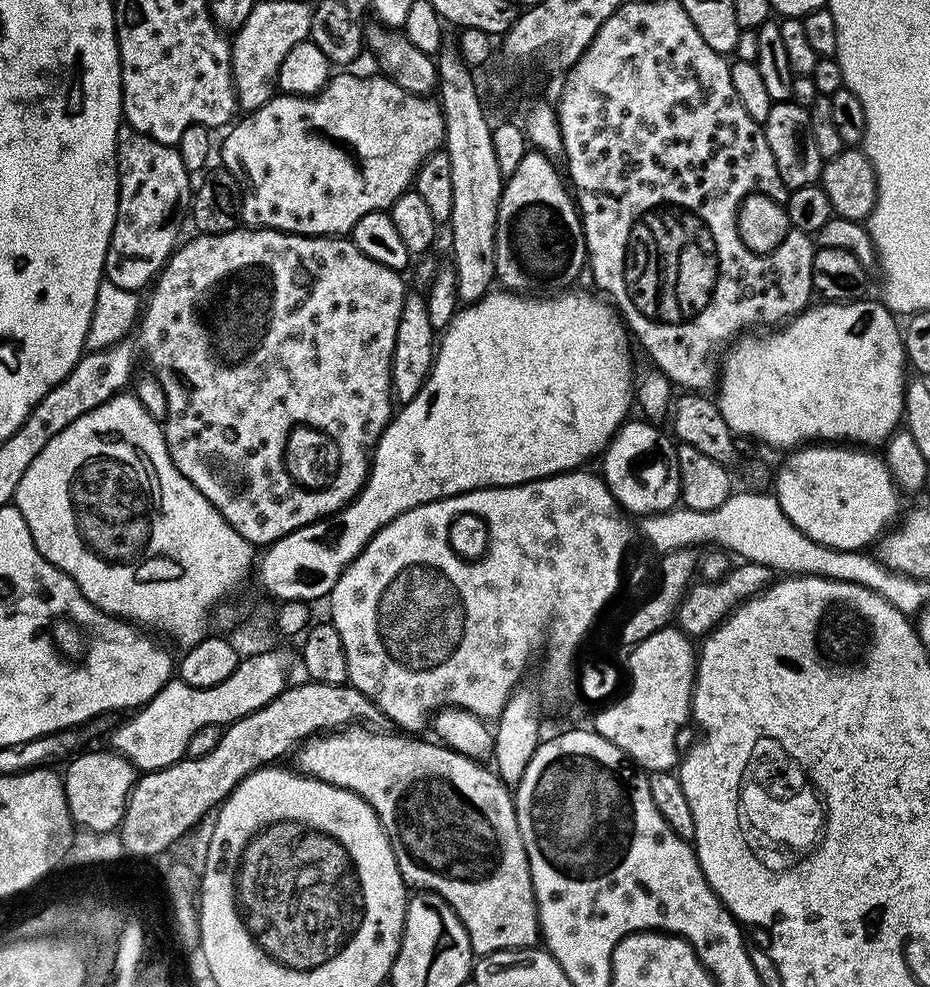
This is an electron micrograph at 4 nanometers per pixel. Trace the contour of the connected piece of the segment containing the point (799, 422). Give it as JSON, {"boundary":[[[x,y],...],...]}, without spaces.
{"boundary":[[[868,299],[813,303],[783,326],[769,331],[772,332],[769,336],[748,334],[737,339],[728,352],[725,370],[723,367],[718,376],[720,413],[733,433],[753,436],[772,448],[783,450],[795,450],[813,442],[883,445],[904,420],[906,357],[897,317],[879,299]]]}

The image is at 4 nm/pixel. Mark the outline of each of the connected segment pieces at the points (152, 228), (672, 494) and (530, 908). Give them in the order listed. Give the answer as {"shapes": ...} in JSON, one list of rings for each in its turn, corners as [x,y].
{"shapes":[[[[121,126],[118,130],[118,138],[116,139],[116,169],[118,170],[118,178],[120,179],[120,189],[118,190],[118,210],[116,211],[116,221],[114,222],[114,230],[112,231],[112,237],[108,243],[108,249],[106,250],[106,258],[104,259],[104,274],[106,280],[113,283],[114,286],[121,287],[123,290],[139,293],[140,288],[147,289],[149,285],[155,281],[159,276],[161,268],[168,262],[168,257],[176,251],[178,247],[178,239],[176,235],[180,232],[180,211],[185,211],[186,205],[190,200],[190,184],[188,188],[188,180],[190,180],[190,173],[186,170],[186,166],[182,166],[182,158],[180,157],[179,147],[163,144],[158,142],[154,138],[150,138],[146,134],[142,134],[138,130],[127,126]]],[[[632,418],[621,424],[604,449],[602,479],[625,513],[637,512],[637,517],[643,518],[677,507],[680,499],[680,479],[676,444],[667,435],[664,437],[656,429],[655,423],[640,420]]],[[[349,726],[343,730],[337,730],[334,732],[329,732],[327,734],[321,734],[319,736],[312,737],[311,740],[304,741],[299,748],[295,749],[294,757],[296,756],[295,767],[299,769],[303,775],[313,776],[315,780],[321,780],[327,784],[333,784],[335,788],[344,788],[348,792],[352,792],[356,796],[360,796],[365,800],[367,804],[375,810],[377,818],[380,820],[380,825],[384,828],[384,833],[388,835],[388,841],[392,847],[392,853],[394,858],[398,862],[398,870],[402,874],[405,885],[412,886],[412,884],[417,884],[415,887],[417,889],[423,890],[425,892],[433,892],[441,896],[443,900],[446,901],[456,911],[458,918],[462,922],[462,926],[466,926],[466,934],[470,938],[470,946],[472,947],[473,953],[477,957],[489,956],[491,952],[501,952],[507,948],[530,948],[533,947],[541,939],[540,935],[540,915],[536,913],[536,895],[532,889],[532,875],[530,874],[530,866],[528,865],[528,859],[526,858],[526,846],[522,842],[522,834],[518,830],[518,818],[516,817],[516,802],[513,796],[513,793],[510,791],[510,788],[500,780],[497,776],[497,773],[493,771],[491,767],[485,766],[483,763],[477,762],[470,757],[463,756],[462,753],[454,751],[452,748],[445,747],[444,744],[440,742],[433,742],[434,744],[427,744],[424,740],[416,740],[420,738],[413,738],[408,734],[397,734],[395,731],[392,732],[380,732],[384,730],[373,730],[368,726]]]]}

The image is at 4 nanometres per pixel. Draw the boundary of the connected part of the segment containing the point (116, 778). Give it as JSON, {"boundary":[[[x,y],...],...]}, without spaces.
{"boundary":[[[84,750],[79,754],[73,755],[67,761],[66,767],[68,769],[62,772],[64,793],[66,794],[68,809],[72,815],[72,822],[73,825],[95,834],[102,834],[102,832],[115,833],[119,829],[120,823],[124,820],[124,808],[128,805],[128,796],[137,782],[138,770],[119,752],[111,750],[105,750],[105,752],[88,751],[92,750]]]}

